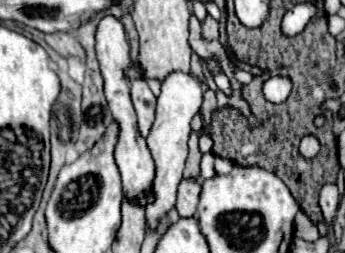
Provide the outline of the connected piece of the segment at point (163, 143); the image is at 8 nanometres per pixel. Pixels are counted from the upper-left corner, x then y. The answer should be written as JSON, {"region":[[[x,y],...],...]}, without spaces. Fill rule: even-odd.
{"region":[[[172,72],[164,82],[162,82],[162,94],[158,96],[158,106],[156,106],[156,120],[150,128],[148,134],[148,148],[152,152],[154,164],[156,164],[156,174],[152,182],[152,194],[154,200],[144,206],[146,210],[146,230],[156,230],[160,220],[168,216],[168,212],[176,204],[176,190],[182,180],[184,172],[184,162],[188,156],[188,136],[190,136],[190,122],[194,114],[200,110],[202,104],[202,88],[200,84],[184,72]]]}

